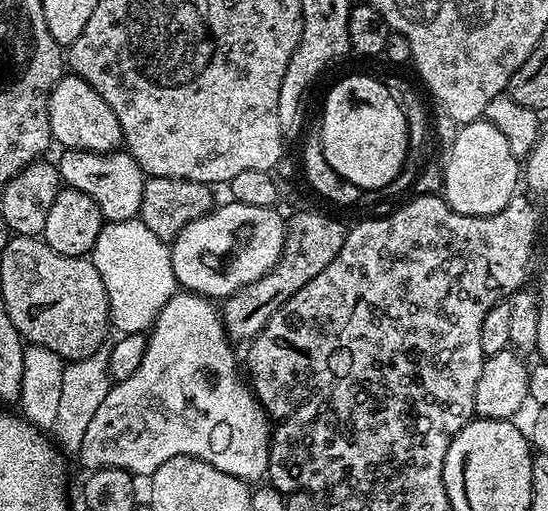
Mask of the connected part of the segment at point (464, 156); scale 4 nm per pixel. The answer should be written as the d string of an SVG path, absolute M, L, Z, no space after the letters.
M480 118L462 125L458 129L455 141L451 144L451 153L447 156L447 162L442 165L443 189L441 195L447 201L449 207L457 210L457 214L469 214L470 216L488 216L505 210L505 206L517 194L515 188L521 184L521 160L509 150L508 140L502 136L497 126L490 124L486 118Z

